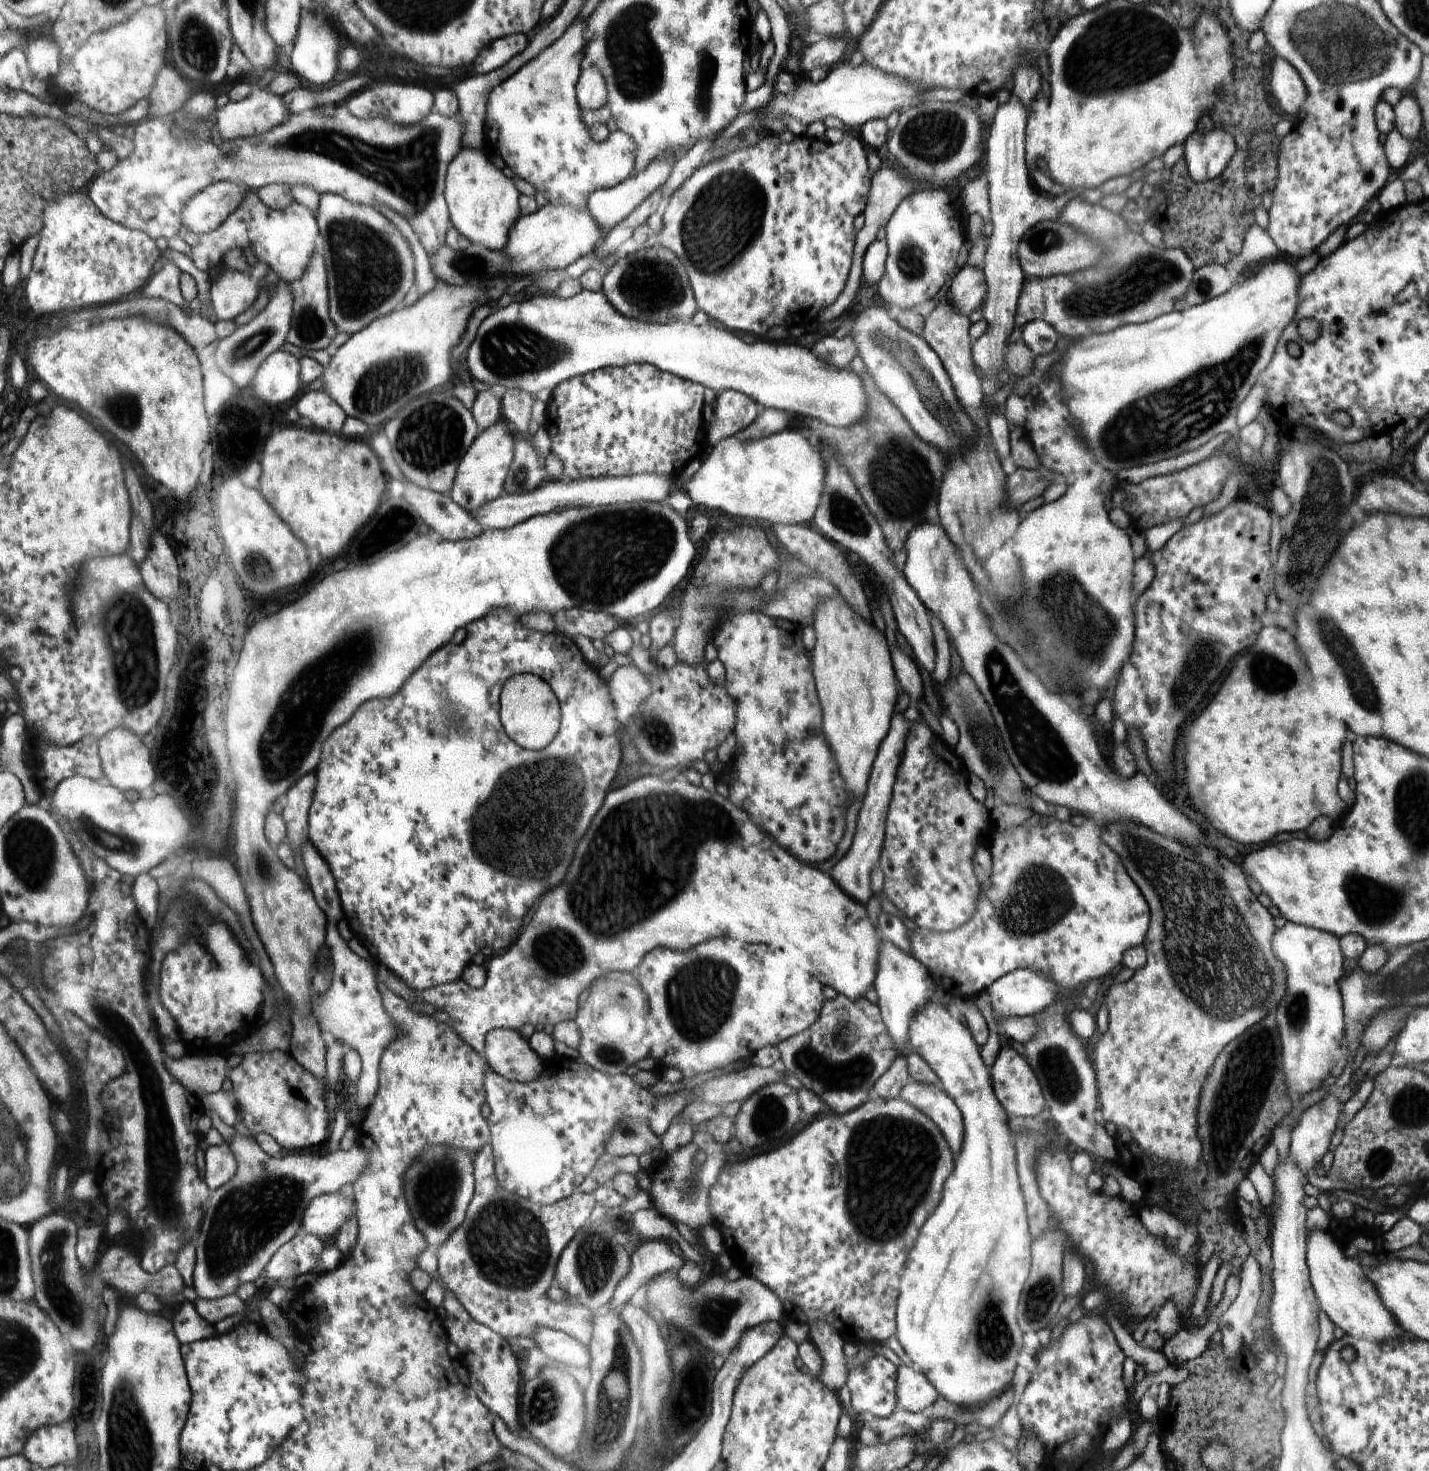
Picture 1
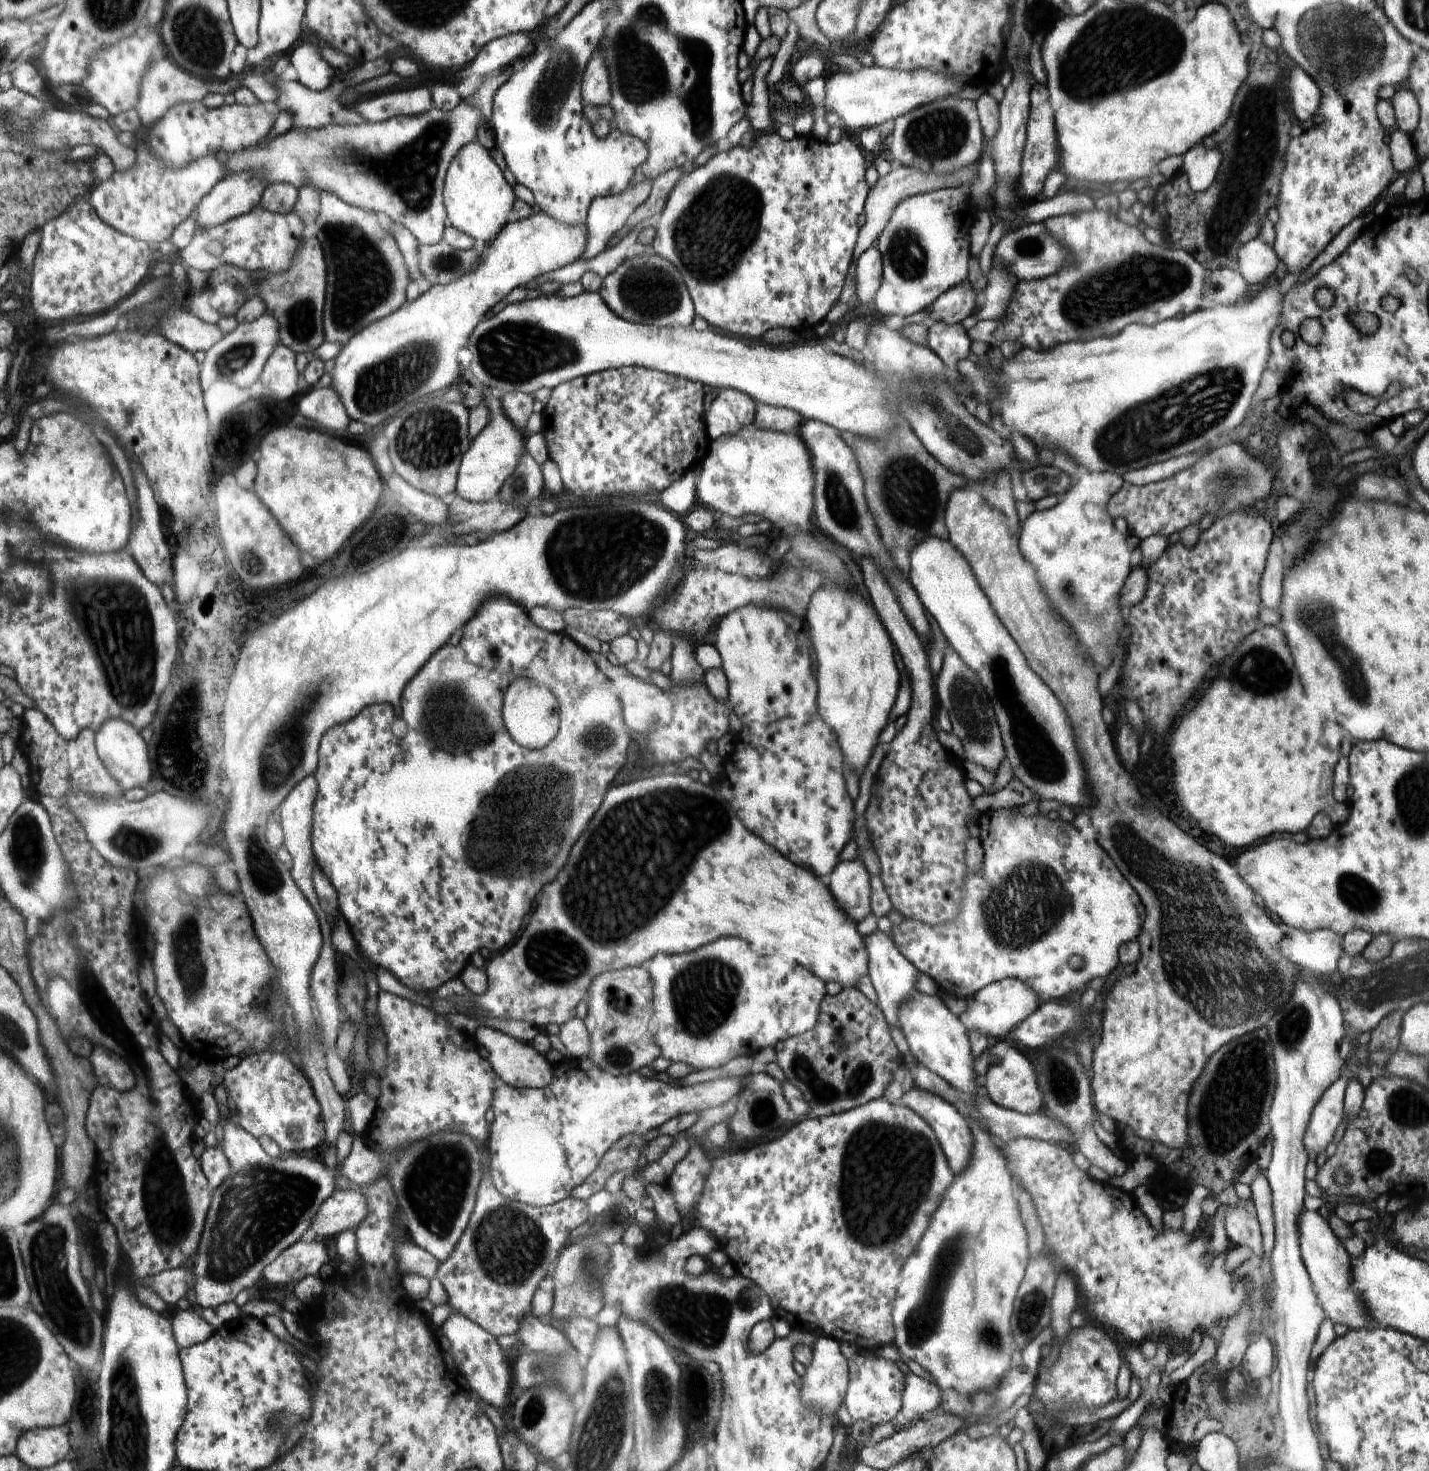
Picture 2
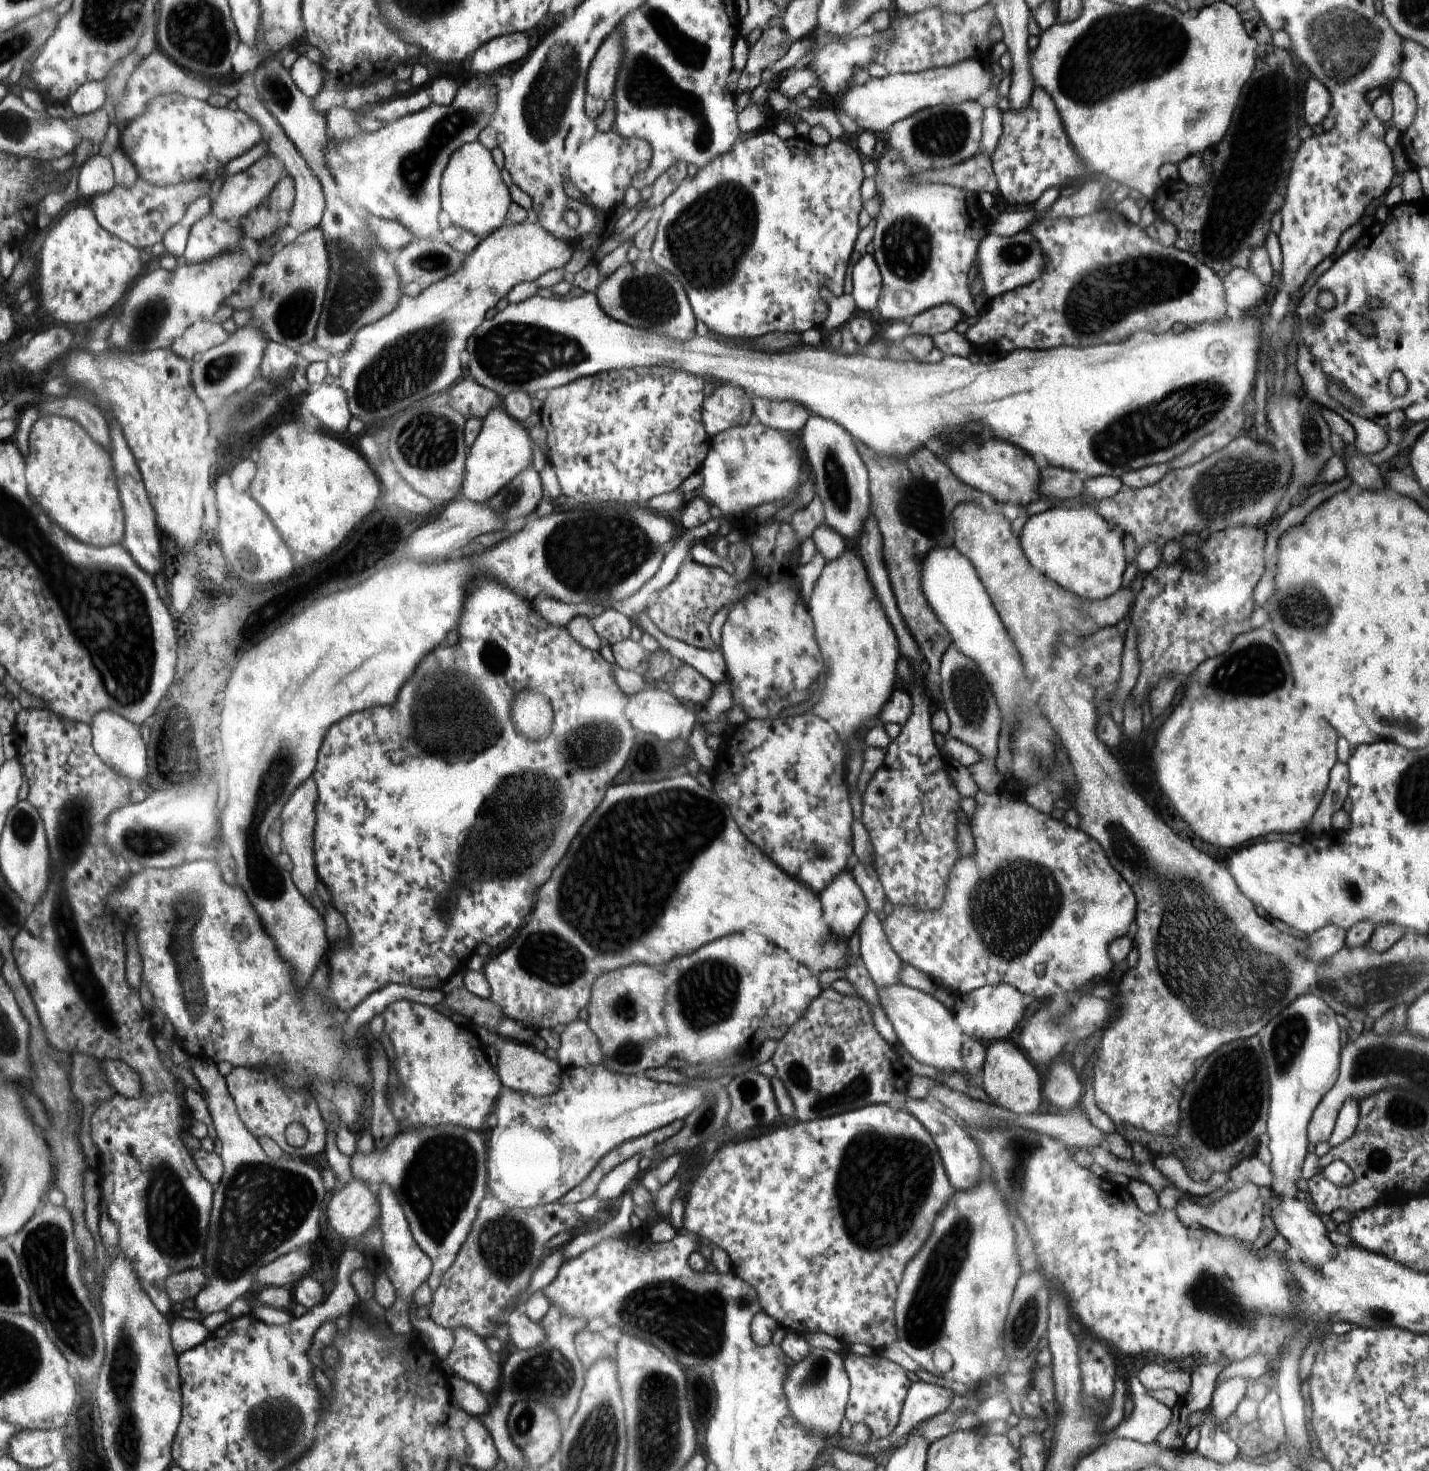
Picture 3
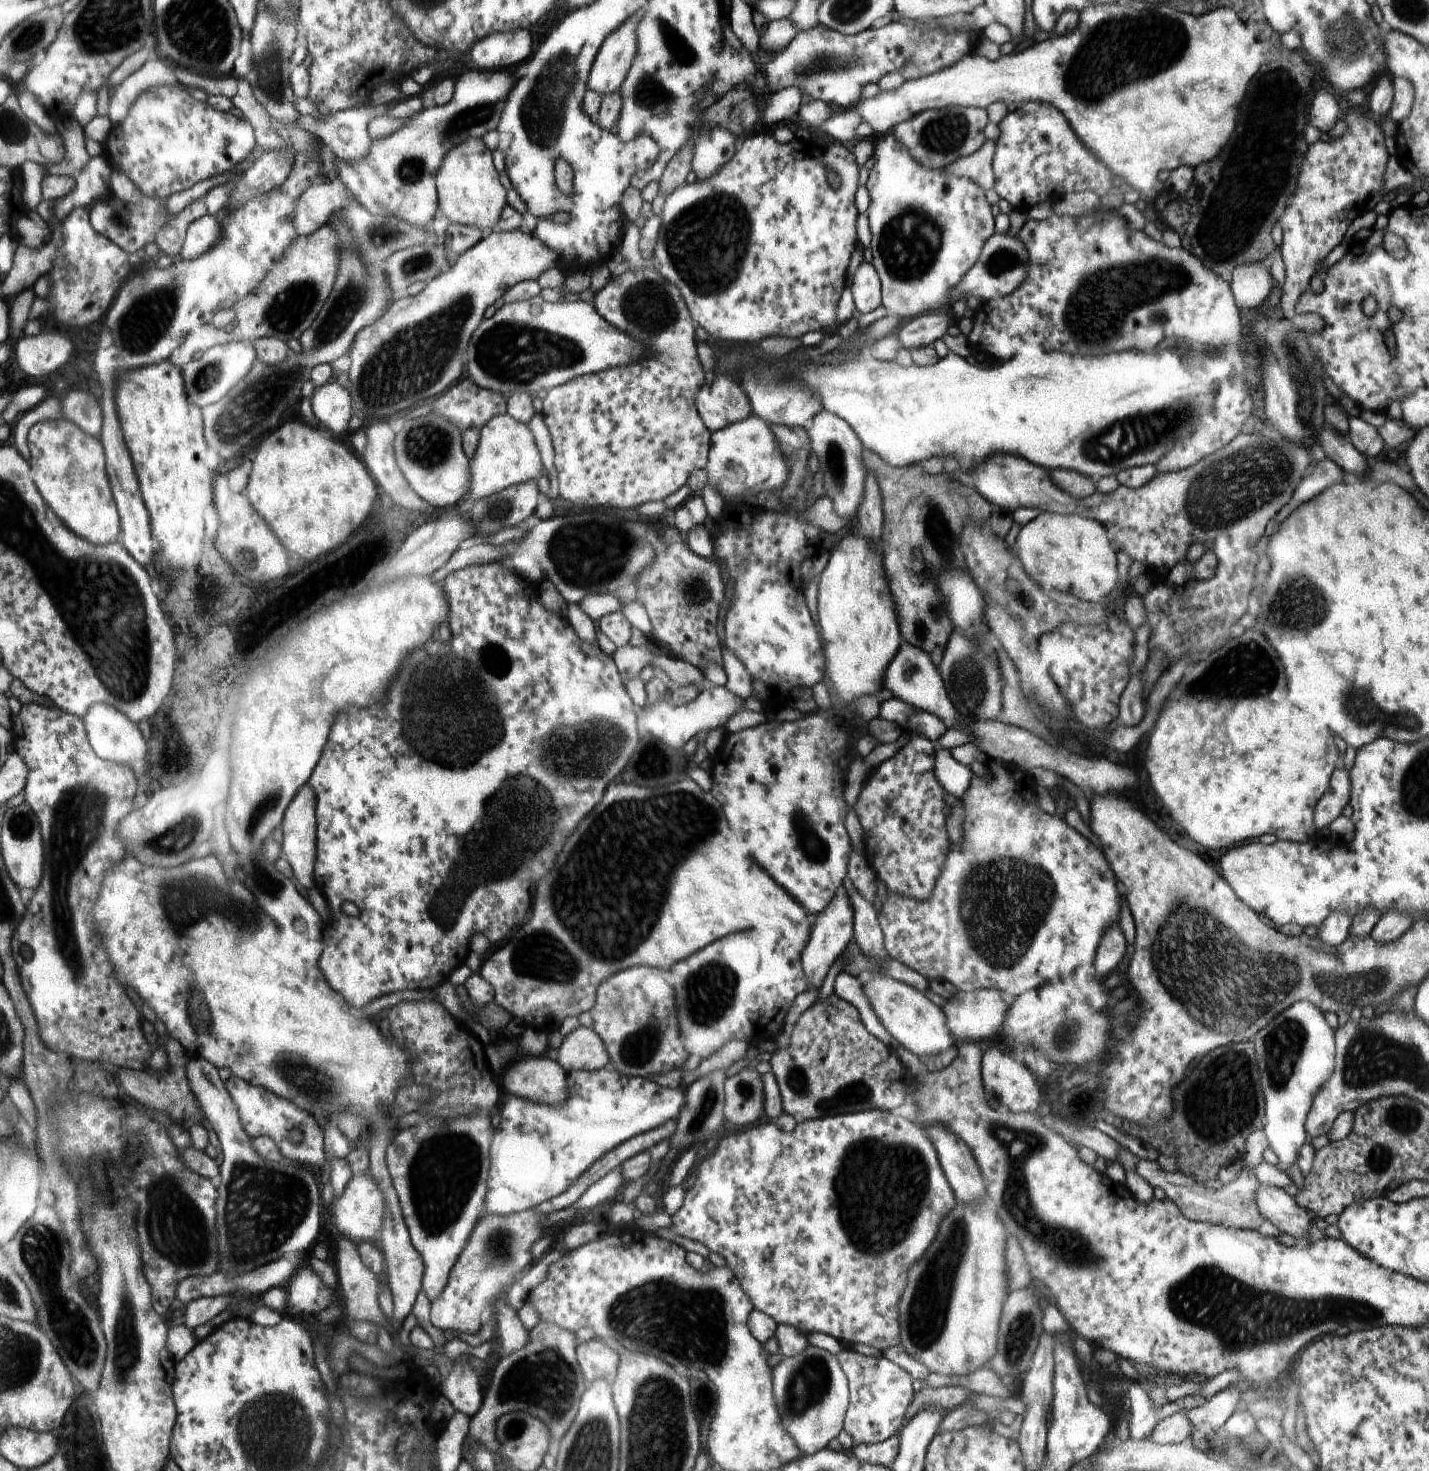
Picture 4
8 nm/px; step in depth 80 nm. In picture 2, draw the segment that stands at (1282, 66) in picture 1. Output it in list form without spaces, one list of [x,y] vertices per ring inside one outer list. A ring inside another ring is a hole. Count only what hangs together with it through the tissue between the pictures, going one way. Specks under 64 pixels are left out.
[[[1294,65],[1290,68],[1292,76],[1290,76],[1289,92],[1290,102],[1294,104],[1294,112],[1300,120],[1305,121],[1314,114],[1319,113],[1321,105],[1321,92],[1316,82],[1308,76],[1302,69]]]

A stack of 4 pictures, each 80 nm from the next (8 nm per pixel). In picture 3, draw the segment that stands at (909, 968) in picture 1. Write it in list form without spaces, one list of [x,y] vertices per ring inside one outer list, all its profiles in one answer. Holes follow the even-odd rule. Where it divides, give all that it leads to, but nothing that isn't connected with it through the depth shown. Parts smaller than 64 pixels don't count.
[[[870,907],[866,909],[857,932],[860,940],[860,962],[865,964],[877,990],[900,983],[898,972],[903,967],[903,962],[891,947],[878,914]]]

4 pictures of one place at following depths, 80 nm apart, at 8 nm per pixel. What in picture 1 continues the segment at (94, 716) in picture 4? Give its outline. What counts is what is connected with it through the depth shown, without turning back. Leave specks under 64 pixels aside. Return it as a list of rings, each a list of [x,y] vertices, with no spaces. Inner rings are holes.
[[[128,727],[115,728],[99,740],[99,747],[103,767],[107,772],[107,784],[112,784],[123,792],[128,789],[138,790],[140,794],[146,794],[154,786],[156,770],[152,764],[152,752],[138,733]]]

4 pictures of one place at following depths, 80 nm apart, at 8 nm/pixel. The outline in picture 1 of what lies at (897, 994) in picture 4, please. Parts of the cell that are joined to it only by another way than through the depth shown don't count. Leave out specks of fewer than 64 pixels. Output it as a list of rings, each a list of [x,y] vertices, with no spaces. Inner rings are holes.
[[[931,1000],[926,1001],[911,1018],[908,1029],[911,1050],[918,1053],[936,1073],[939,1078],[940,1087],[946,1094],[956,1103],[963,1116],[965,1128],[965,1139],[962,1150],[955,1159],[954,1174],[951,1174],[946,1184],[943,1186],[942,1200],[939,1202],[938,1208],[930,1218],[920,1228],[920,1234],[912,1247],[912,1252],[908,1254],[904,1267],[904,1274],[900,1278],[898,1287],[899,1293],[896,1299],[895,1310],[895,1336],[900,1342],[900,1346],[904,1348],[904,1352],[914,1362],[917,1370],[925,1374],[930,1384],[937,1390],[939,1396],[943,1396],[946,1400],[957,1404],[958,1406],[978,1406],[986,1403],[990,1398],[998,1396],[998,1394],[1010,1388],[1010,1382],[1013,1382],[1012,1374],[1016,1368],[1016,1354],[1022,1348],[1022,1331],[1017,1323],[1018,1298],[1022,1292],[1022,1286],[1026,1282],[1031,1267],[1031,1242],[1033,1236],[1030,1234],[1027,1223],[1026,1206],[1022,1200],[1022,1192],[1020,1192],[1019,1178],[1016,1172],[1015,1163],[1015,1147],[1011,1142],[1011,1131],[1008,1130],[1006,1114],[999,1099],[995,1095],[995,1089],[991,1082],[991,1074],[989,1068],[984,1066],[980,1052],[978,1052],[978,1043],[971,1034],[970,1028],[964,1026],[957,1018],[957,1014],[941,1003]]]

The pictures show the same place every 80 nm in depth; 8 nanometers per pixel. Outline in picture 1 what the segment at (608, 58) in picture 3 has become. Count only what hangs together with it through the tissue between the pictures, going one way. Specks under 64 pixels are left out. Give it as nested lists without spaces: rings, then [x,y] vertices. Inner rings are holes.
[[[591,64],[584,67],[581,80],[577,84],[577,94],[580,104],[584,105],[585,109],[596,110],[607,104],[607,83],[599,66]]]

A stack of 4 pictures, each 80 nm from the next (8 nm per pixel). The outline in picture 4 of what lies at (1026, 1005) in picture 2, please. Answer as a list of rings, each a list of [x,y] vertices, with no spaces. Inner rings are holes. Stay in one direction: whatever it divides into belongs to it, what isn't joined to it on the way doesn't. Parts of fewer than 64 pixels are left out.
[[[978,989],[971,993],[957,991],[940,1008],[956,1038],[970,1042],[997,1035],[1008,1007],[1001,992]]]

